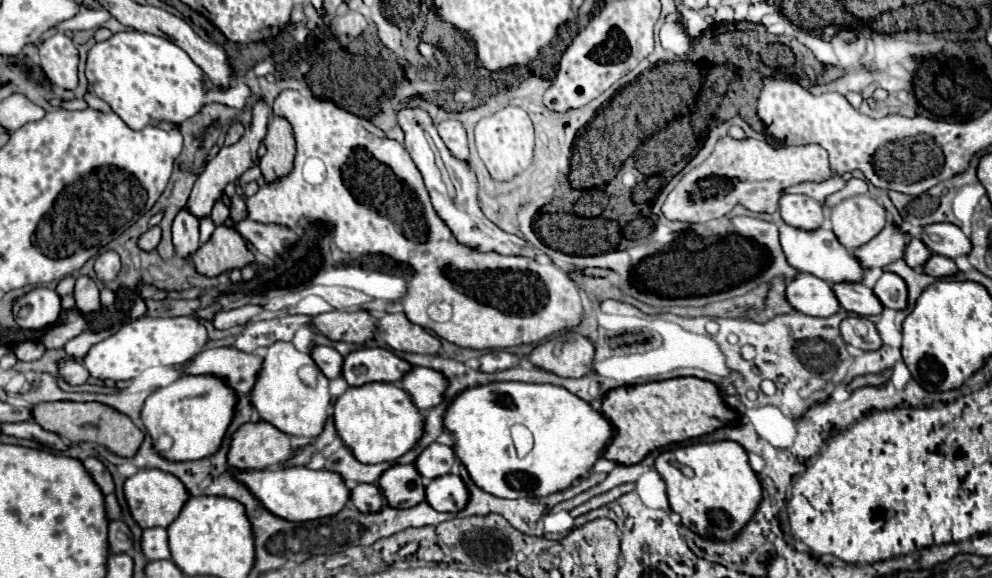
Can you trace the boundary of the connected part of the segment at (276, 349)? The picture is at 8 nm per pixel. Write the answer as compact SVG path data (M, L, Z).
M275 342L273 346L269 346L267 356L263 358L261 370L257 372L257 382L249 394L249 402L259 412L259 418L269 422L277 430L289 436L315 438L323 430L331 398L329 398L327 378L321 372L317 374L315 386L307 386L299 378L297 370L307 364L313 364L309 354L295 350L295 346L289 342Z

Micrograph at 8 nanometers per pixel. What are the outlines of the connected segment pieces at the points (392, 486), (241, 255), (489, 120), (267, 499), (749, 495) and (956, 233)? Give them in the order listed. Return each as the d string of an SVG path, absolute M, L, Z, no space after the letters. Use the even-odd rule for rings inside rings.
M395 464L387 468L377 482L383 498L391 508L411 508L425 500L423 478L415 470L415 466Z
M217 226L213 236L199 246L197 252L191 254L191 262L195 264L195 270L203 276L219 276L221 272L233 270L233 268L243 268L245 264L253 264L253 254L247 250L245 240L239 236L239 232L235 232L229 226Z
M507 106L491 116L485 116L475 126L475 146L485 162L489 174L497 182L509 182L515 176L523 174L533 160L535 150L535 128L529 114L519 106Z
M297 466L279 470L235 472L235 478L255 496L255 500L259 500L259 504L263 504L263 508L267 508L267 512L291 522L305 522L337 514L349 500L349 490L341 476L327 470L309 470Z
M731 440L695 442L665 450L657 456L655 468L667 484L671 510L681 516L681 524L709 540L731 540L749 522L761 500L761 482L749 466L747 452ZM681 466L689 466L695 474L687 478Z
M929 224L923 228L921 236L923 244L927 244L927 248L933 254L941 254L947 258L955 258L955 256L965 256L971 250L971 242L969 238L953 224Z

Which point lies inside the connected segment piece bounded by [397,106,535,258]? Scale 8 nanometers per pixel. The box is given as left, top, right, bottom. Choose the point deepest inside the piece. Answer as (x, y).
(452, 184)

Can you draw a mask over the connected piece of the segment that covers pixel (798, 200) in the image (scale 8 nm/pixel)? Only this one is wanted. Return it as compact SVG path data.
M783 194L779 200L779 208L783 222L803 230L815 230L823 222L821 204L805 194Z

